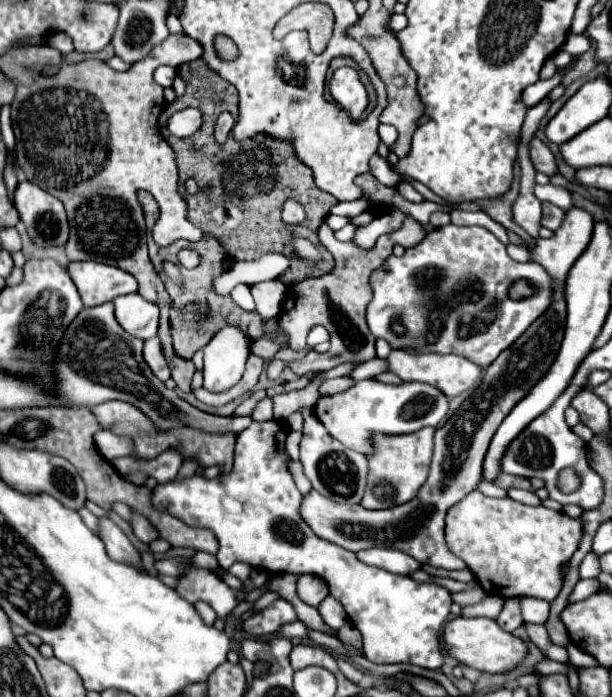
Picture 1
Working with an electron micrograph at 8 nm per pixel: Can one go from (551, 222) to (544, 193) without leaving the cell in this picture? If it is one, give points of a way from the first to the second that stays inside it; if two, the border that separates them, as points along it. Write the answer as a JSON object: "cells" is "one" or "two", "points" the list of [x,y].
{"cells":"two","points":[[542,203],[554,204],[555,206],[561,208],[561,210],[565,211]]}

